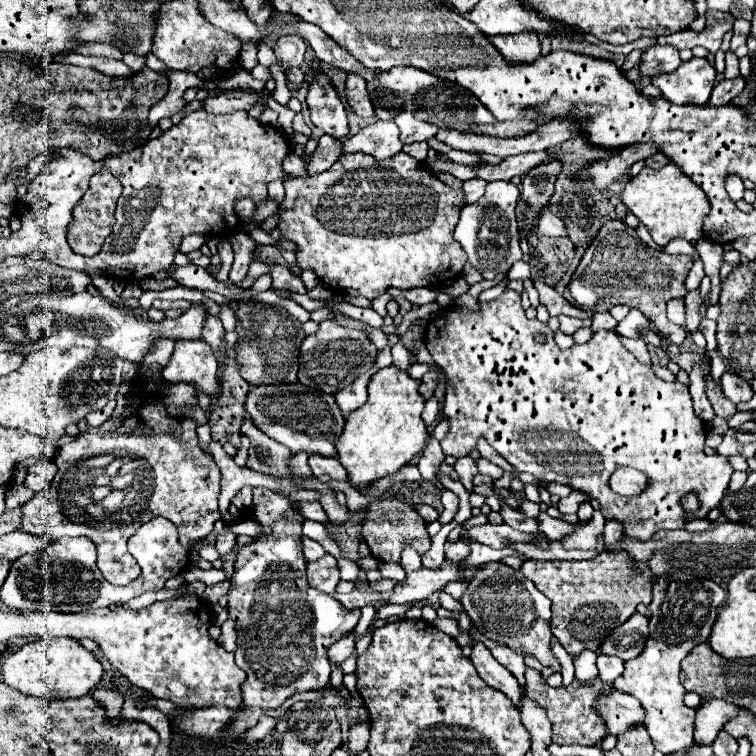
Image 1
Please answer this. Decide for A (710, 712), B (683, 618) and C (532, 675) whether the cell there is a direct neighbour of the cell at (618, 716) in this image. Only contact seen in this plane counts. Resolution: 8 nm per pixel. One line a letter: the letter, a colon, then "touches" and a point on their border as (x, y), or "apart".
A: apart
B: touches (636, 699)
C: touches (600, 712)

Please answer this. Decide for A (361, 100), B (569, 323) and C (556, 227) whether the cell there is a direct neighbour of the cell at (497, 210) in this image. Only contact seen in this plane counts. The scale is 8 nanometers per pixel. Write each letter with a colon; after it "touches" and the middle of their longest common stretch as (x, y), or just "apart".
A: apart
B: apart
C: apart

